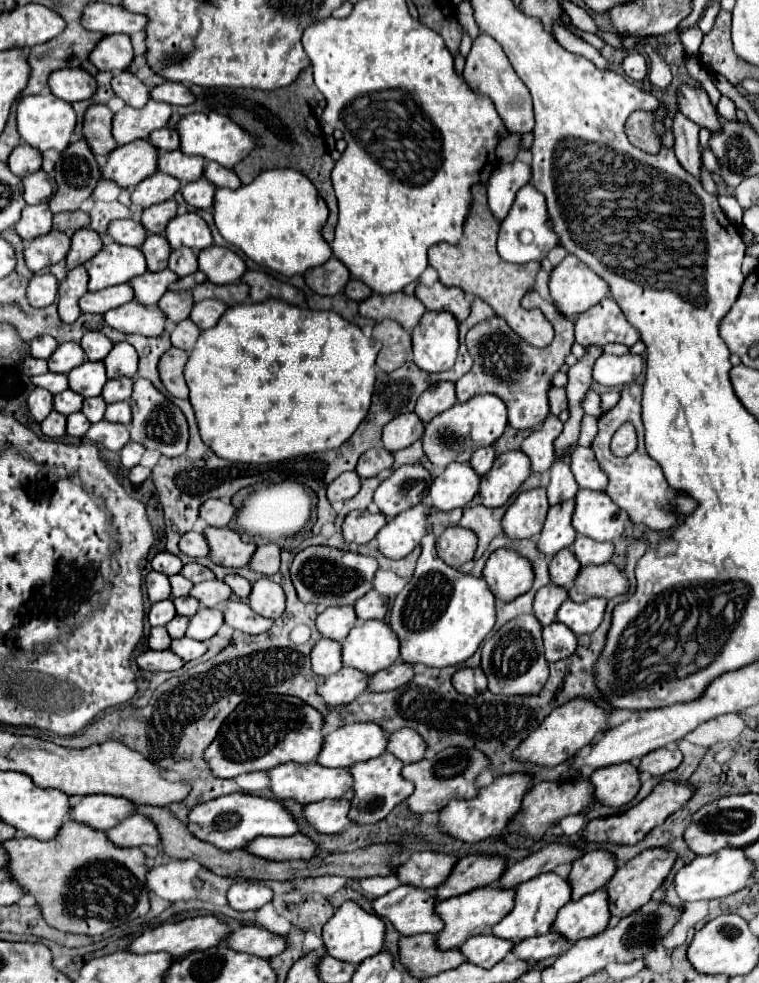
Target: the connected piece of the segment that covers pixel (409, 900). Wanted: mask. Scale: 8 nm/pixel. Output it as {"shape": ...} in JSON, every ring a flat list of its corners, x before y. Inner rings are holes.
{"shape":[[399,885,371,903,375,915,391,921,395,931,403,937,419,933,437,933,443,929,435,915,435,893,431,889,417,889]]}

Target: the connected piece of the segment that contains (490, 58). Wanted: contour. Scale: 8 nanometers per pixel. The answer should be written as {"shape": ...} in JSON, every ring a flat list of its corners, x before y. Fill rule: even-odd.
{"shape":[[479,35,475,41,473,41,473,47,471,47,471,53,465,61,465,71,463,71,463,77,467,81,467,85,479,93,479,95,487,95,495,107,497,107,497,113,499,117,503,119,503,125,507,129,507,133,517,133,517,135,523,135,523,133,531,133,533,131,533,105,531,105,531,95,527,91,527,87,521,83,521,79,517,77,517,73,513,71,507,55,503,53,501,45,491,39,489,35]]}

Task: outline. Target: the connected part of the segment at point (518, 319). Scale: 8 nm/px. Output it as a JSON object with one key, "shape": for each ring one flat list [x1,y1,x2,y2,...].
{"shape":[[473,185,471,187,473,203,471,211,465,219,463,237,457,245,439,243,429,247,429,265,439,273,439,281,445,287,459,287,469,297,479,297,481,301,489,303,493,311,509,323,509,327,525,339,533,347,547,347,553,341,553,327,547,319,543,319,543,313,539,311,525,311,521,307,523,295,533,289,535,275,539,271,539,263,505,263,497,253,497,231,499,221,493,217,493,213,487,207,487,191,485,185]]}

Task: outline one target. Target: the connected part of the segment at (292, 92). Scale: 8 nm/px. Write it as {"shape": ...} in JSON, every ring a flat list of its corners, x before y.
{"shape":[[305,67,289,87,281,87,275,91,227,89,227,87,205,89,193,105,181,109,181,115,193,113,193,111,205,111,205,113,217,111,233,119,233,123,237,123,239,127,243,127,247,133,255,137,255,149,241,163,233,167,241,183,251,183,261,171,273,169,273,167,289,167,289,169,305,173,313,181,319,195,325,199,329,207,329,219,323,227,323,239,331,243,337,224,337,199,331,185,331,169,335,161,331,159,327,151,325,135,319,125,319,119,309,105,309,101,315,99,315,93,319,91,313,83,313,71,311,67]]}

